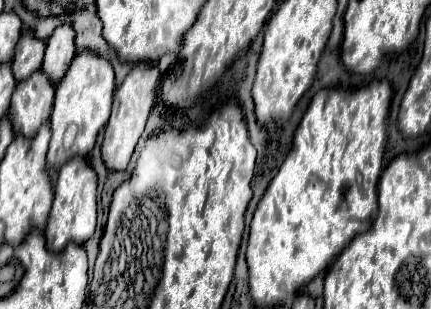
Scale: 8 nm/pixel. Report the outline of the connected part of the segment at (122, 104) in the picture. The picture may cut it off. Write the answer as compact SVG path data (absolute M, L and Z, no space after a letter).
M143 62L143 64L135 64L135 68L127 74L125 82L115 90L111 118L109 118L109 122L105 126L105 136L103 136L103 146L101 146L101 154L103 154L105 166L109 170L125 170L127 168L129 158L131 158L131 154L135 150L135 144L143 134L149 112L155 106L159 80L161 80L159 68L149 64L149 62Z

